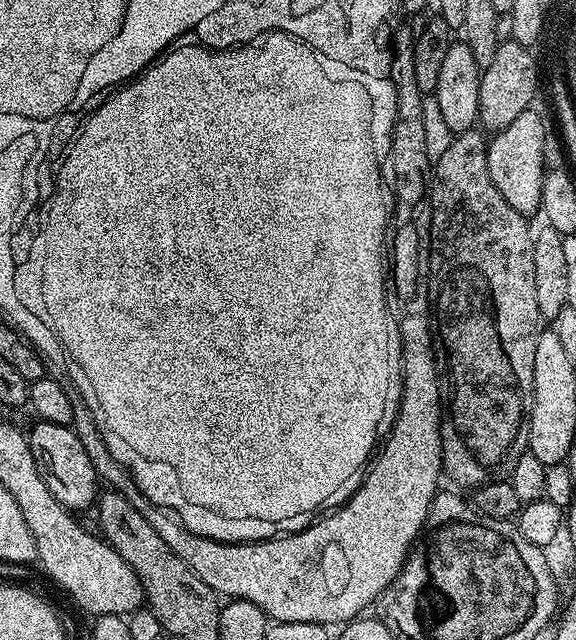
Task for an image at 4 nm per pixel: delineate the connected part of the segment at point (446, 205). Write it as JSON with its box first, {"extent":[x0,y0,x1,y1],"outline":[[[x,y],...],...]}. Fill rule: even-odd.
{"extent":[427,128,541,487],"outline":[[[478,128],[456,134],[443,155],[436,158],[429,179],[429,196],[431,199],[431,273],[427,277],[429,312],[433,322],[435,339],[435,365],[439,368],[439,398],[441,399],[441,439],[443,440],[443,472],[452,477],[459,485],[480,487],[506,478],[517,467],[517,459],[528,452],[529,419],[533,407],[533,351],[537,347],[537,339],[541,332],[541,318],[537,307],[537,283],[533,283],[533,239],[531,226],[524,214],[513,211],[509,203],[505,203],[505,195],[497,191],[497,187],[489,175],[486,134]]]}

